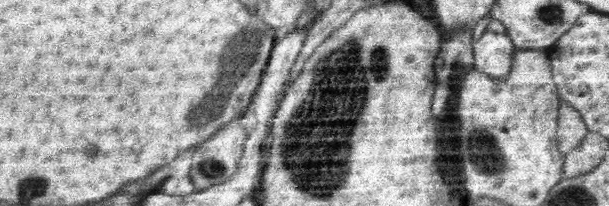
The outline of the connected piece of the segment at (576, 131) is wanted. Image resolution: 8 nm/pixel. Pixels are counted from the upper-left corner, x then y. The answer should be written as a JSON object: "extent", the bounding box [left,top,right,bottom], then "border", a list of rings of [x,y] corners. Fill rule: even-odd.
{"extent":[556,99,588,156],"border":[[[560,99],[556,138],[560,153],[563,156],[569,154],[569,151],[577,148],[581,144],[581,141],[587,133],[588,127],[584,123],[581,114],[569,103]]]}

